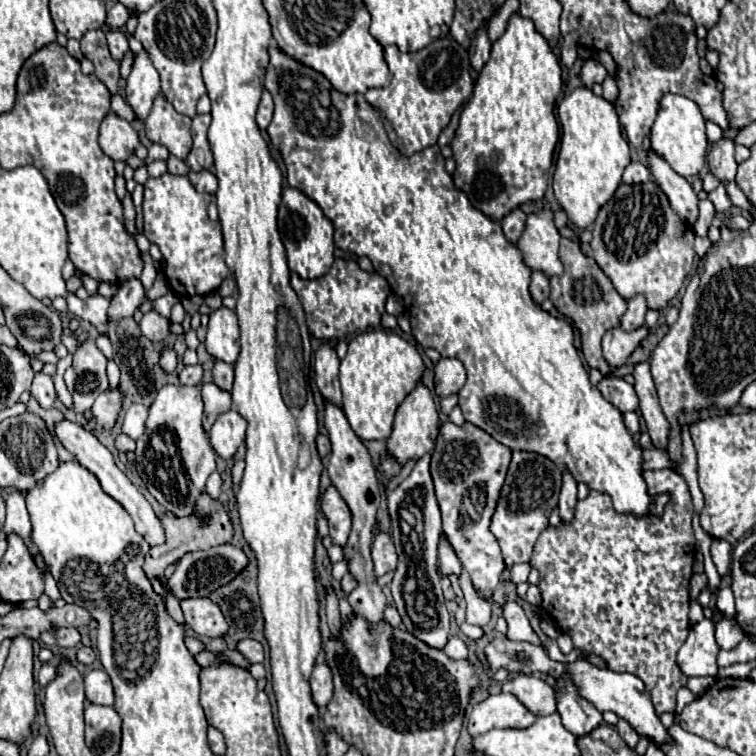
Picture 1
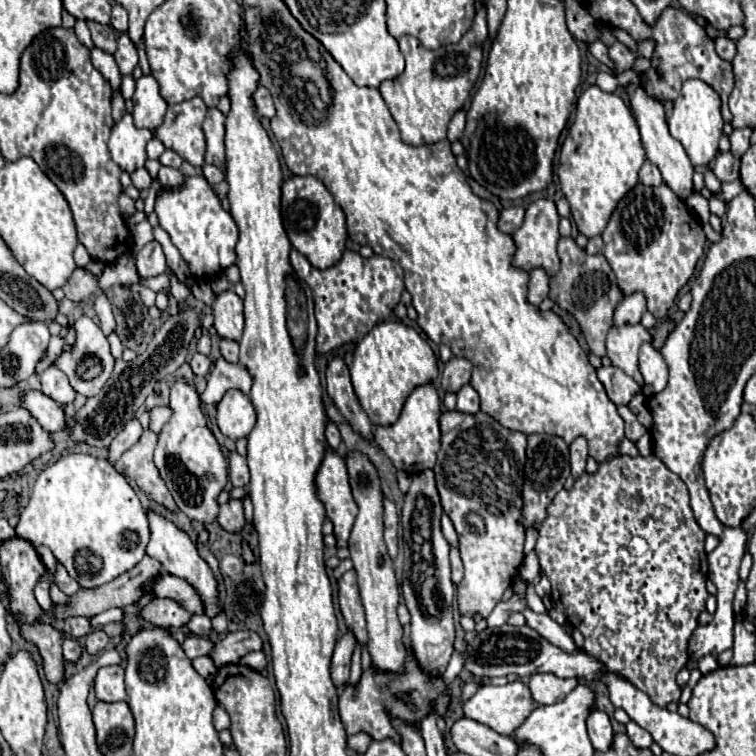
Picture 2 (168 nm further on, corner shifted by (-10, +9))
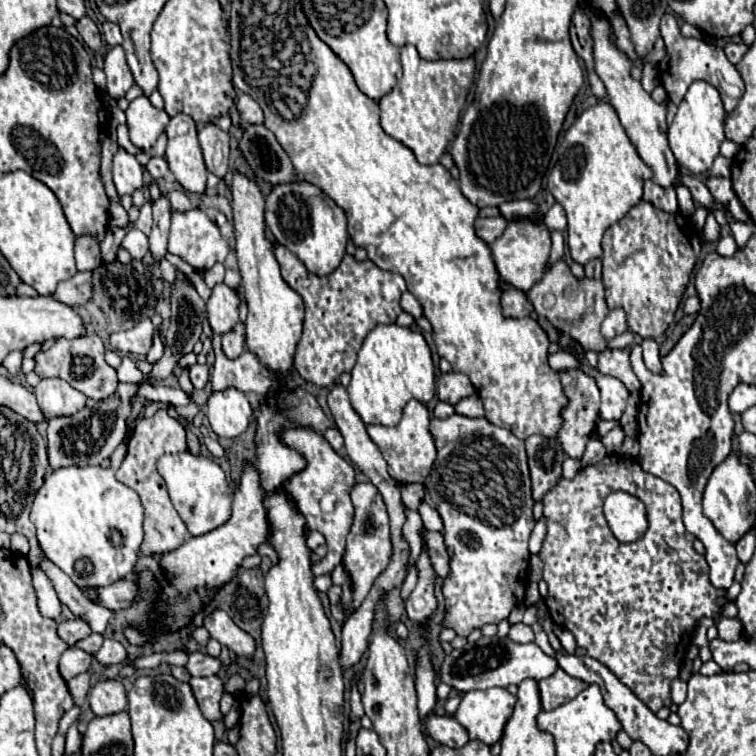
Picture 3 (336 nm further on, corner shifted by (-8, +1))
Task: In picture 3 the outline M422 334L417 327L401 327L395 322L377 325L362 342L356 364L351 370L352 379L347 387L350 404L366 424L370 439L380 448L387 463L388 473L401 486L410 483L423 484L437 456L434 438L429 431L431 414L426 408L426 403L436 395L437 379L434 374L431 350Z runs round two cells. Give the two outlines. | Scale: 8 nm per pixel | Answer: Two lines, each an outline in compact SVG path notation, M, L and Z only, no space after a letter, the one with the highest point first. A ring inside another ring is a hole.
M394 322L377 325L364 338L356 364L351 370L352 379L347 390L350 404L366 426L377 424L395 427L408 401L416 399L426 404L436 395L434 363L430 347L422 334L417 327L401 327Z
M412 399L406 403L402 418L395 427L372 424L366 427L368 436L374 441L387 463L388 473L401 486L410 483L421 483L427 480L437 456L434 438L429 431L431 414L426 404Z

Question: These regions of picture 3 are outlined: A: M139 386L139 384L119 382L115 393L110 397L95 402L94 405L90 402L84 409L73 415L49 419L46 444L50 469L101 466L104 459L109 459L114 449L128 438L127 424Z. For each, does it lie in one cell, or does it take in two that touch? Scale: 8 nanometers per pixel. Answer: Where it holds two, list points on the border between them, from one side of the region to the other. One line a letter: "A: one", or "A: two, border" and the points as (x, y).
A: one

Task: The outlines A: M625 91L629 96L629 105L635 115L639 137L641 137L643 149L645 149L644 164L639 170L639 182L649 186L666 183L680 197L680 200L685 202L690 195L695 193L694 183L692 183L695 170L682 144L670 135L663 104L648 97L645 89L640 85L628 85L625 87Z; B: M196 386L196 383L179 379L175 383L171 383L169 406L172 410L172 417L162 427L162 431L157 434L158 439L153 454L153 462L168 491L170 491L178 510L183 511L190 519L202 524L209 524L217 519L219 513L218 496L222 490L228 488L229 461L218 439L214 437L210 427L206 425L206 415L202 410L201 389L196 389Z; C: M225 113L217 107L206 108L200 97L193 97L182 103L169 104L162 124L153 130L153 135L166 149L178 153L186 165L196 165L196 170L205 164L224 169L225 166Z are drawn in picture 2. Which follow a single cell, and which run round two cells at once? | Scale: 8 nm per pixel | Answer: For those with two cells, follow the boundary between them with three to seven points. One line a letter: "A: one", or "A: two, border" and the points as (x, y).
A: two, border (645, 158), (658, 169), (663, 181)
B: one
C: two, border (207, 108), (201, 124), (205, 140), (205, 163)

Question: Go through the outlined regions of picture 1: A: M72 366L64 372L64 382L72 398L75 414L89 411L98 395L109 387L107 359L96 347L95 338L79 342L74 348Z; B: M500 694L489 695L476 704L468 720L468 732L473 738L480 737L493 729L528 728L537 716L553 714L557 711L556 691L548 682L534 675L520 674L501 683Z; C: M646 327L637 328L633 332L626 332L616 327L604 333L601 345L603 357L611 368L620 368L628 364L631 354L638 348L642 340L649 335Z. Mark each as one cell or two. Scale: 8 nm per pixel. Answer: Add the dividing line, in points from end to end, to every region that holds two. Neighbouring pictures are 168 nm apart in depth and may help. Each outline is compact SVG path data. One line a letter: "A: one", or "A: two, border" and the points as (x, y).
A: one
B: two, border (502, 691), (513, 693), (537, 715)
C: one

